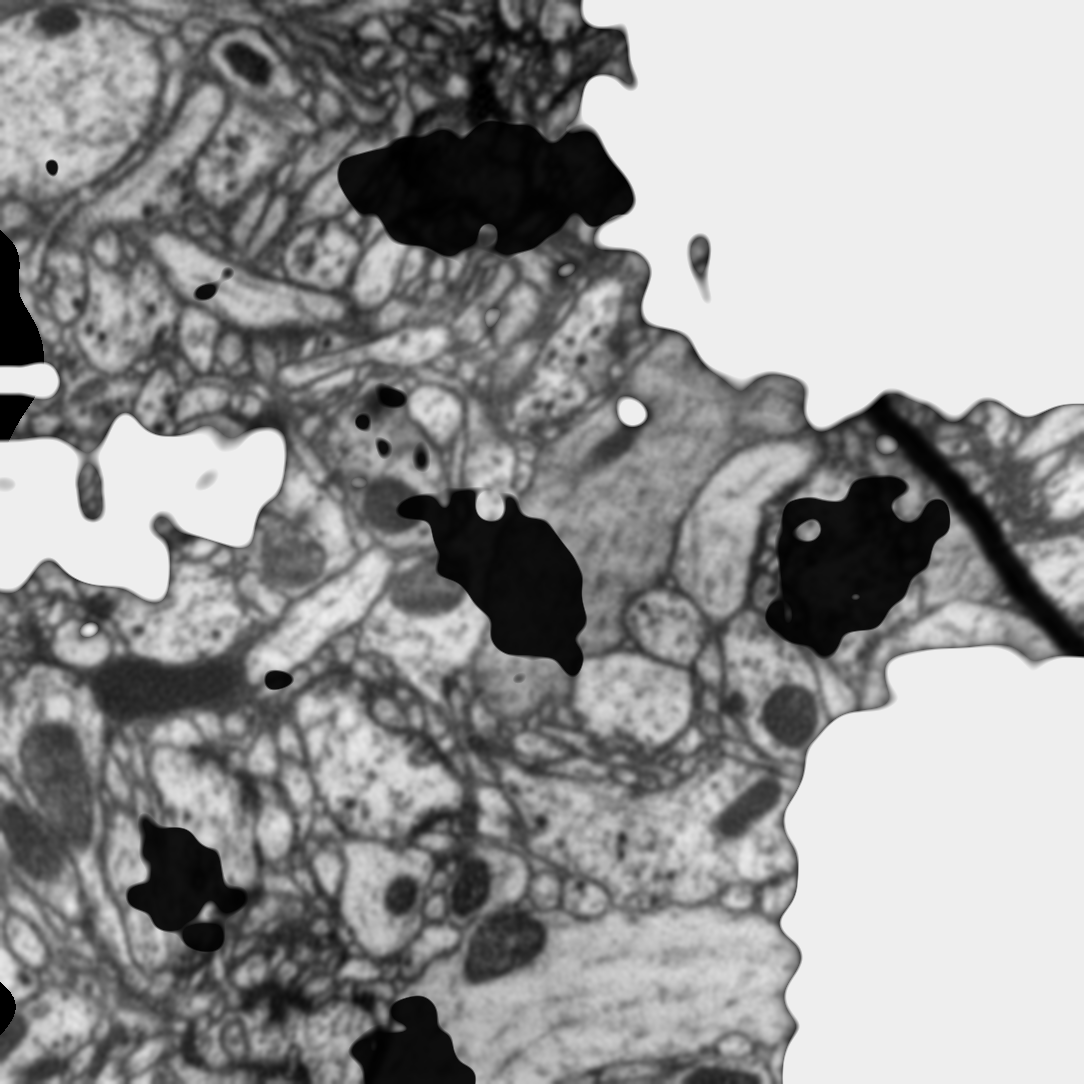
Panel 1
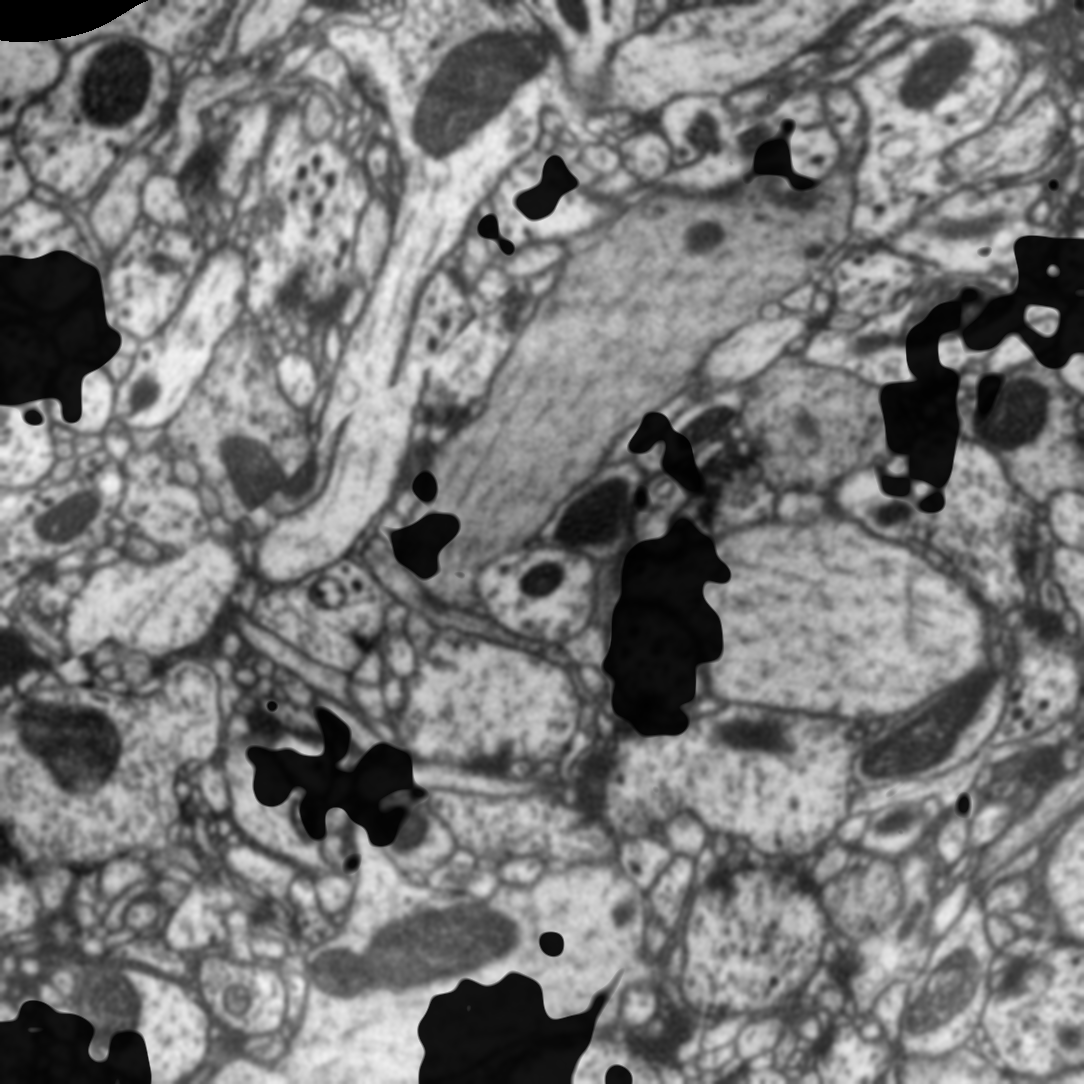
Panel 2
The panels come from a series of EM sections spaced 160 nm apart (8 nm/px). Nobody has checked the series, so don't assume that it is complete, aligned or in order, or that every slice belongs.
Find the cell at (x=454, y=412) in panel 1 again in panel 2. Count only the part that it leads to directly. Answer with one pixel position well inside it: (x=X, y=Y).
(x=299, y=378)

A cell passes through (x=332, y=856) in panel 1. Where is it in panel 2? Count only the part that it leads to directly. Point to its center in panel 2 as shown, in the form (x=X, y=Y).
(x=214, y=784)

